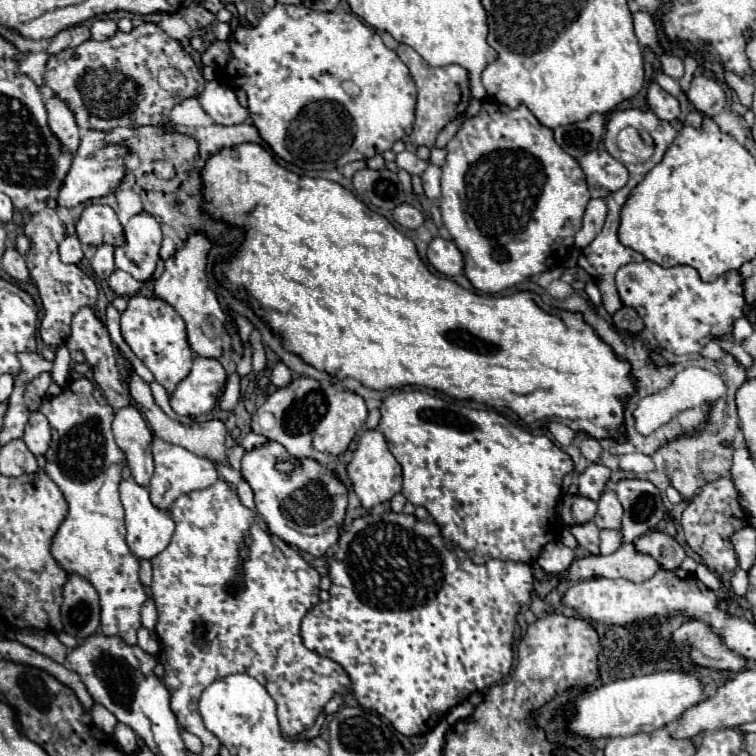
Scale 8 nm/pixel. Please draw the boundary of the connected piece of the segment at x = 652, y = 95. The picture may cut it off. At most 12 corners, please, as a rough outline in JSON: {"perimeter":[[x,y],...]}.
{"perimeter":[[656,82],[648,88],[648,106],[660,120],[680,114],[678,100]]}

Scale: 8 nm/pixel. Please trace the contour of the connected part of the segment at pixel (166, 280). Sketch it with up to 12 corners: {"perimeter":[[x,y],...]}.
{"perimeter":[[188,234],[154,294],[198,356],[220,358],[226,314],[206,276],[212,240]]}

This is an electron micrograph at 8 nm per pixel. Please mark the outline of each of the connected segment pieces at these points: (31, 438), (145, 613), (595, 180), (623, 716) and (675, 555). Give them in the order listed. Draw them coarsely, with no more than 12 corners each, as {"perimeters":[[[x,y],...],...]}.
{"perimeters":[[[32,412],[22,438],[34,456],[46,454],[50,424]],[[148,598],[142,604],[142,626],[154,630],[156,606]],[[604,148],[578,162],[592,198],[606,198],[628,182],[628,170]],[[662,670],[584,692],[570,734],[654,732],[700,704],[692,672]],[[664,532],[638,538],[636,548],[664,570],[678,568],[686,552]]]}

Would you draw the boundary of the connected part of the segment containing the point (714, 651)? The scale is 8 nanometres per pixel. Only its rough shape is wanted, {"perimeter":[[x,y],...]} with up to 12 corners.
{"perimeter":[[704,622],[682,624],[672,642],[704,668],[740,672],[734,654]]}

